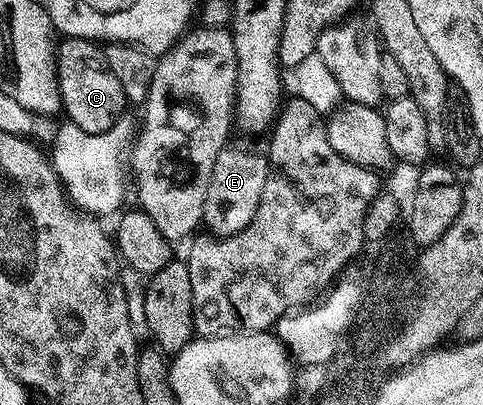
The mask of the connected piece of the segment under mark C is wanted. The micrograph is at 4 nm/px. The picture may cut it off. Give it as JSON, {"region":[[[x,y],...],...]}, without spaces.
{"region":[[[63,38],[56,47],[56,66],[58,68],[58,88],[62,98],[62,111],[69,122],[74,123],[84,133],[104,133],[116,125],[118,119],[123,118],[125,107],[128,107],[128,100],[124,89],[120,89],[120,81],[116,81],[116,73],[108,69],[102,52],[97,42],[89,39]]]}

